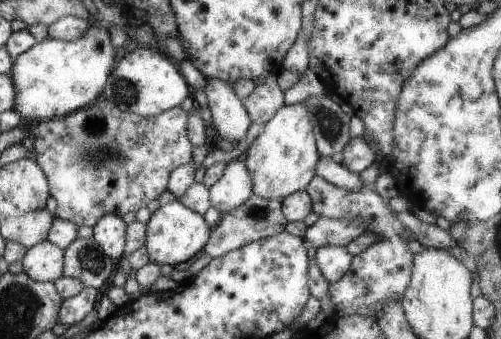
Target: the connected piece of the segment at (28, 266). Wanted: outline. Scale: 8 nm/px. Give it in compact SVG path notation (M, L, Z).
M46 239L27 249L23 258L23 271L38 282L54 282L62 277L64 251Z

